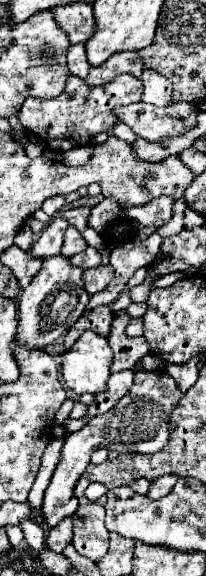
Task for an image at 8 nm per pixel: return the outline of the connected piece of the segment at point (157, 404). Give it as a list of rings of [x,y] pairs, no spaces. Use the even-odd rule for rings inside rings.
[[[140,370],[134,374],[132,388],[124,394],[124,398],[108,412],[94,416],[88,420],[88,424],[68,434],[64,446],[62,446],[62,458],[54,470],[54,476],[50,480],[50,486],[44,494],[42,512],[48,526],[56,526],[62,518],[72,516],[78,508],[78,500],[72,496],[72,488],[76,486],[76,480],[82,476],[84,468],[90,462],[90,454],[96,448],[108,448],[116,452],[138,452],[138,454],[156,454],[162,450],[170,436],[170,416],[178,402],[182,400],[184,392],[178,388],[176,380],[168,372],[148,372]]]

